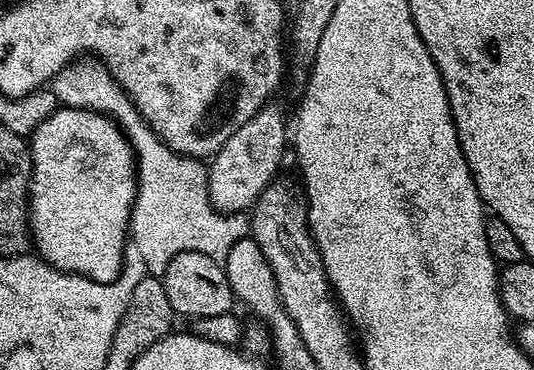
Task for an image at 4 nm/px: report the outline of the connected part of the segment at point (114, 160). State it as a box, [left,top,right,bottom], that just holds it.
[28,106,136,283]

